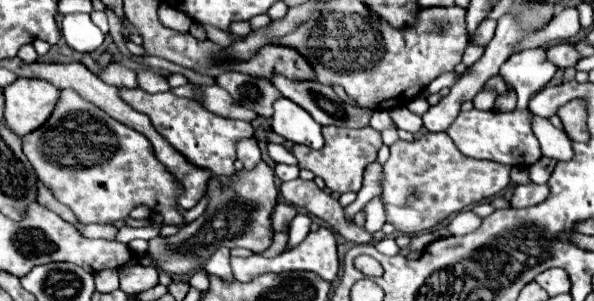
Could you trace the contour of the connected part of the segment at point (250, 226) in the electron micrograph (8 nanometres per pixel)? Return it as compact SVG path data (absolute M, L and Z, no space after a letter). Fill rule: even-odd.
M260 162L252 172L244 172L238 176L234 184L228 188L220 188L220 184L212 178L208 182L208 194L210 194L210 204L206 212L184 226L178 234L174 236L156 236L148 240L148 256L152 258L152 266L168 272L168 274L192 274L198 268L204 268L204 260L216 248L226 246L226 248L248 248L254 254L260 254L270 248L272 244L272 230L270 230L270 214L276 204L276 184L272 180L272 168L264 162Z

